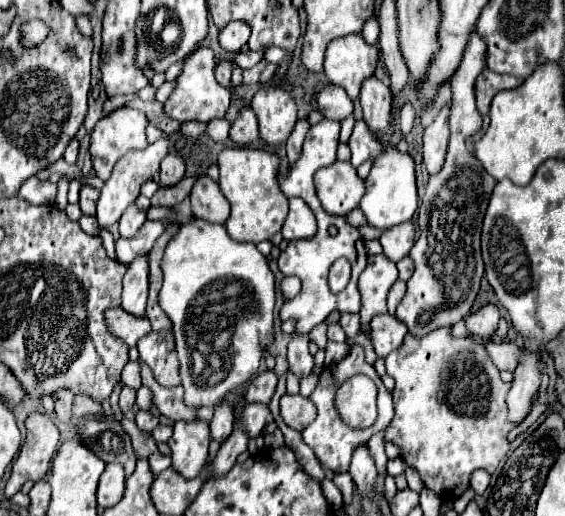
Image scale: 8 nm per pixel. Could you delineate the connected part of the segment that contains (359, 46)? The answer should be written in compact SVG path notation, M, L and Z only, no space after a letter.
M352 34L338 38L330 44L330 50L326 50L324 74L332 84L342 86L346 94L352 100L356 100L362 82L370 74L374 74L376 62L378 62L376 46L366 44L360 34Z

